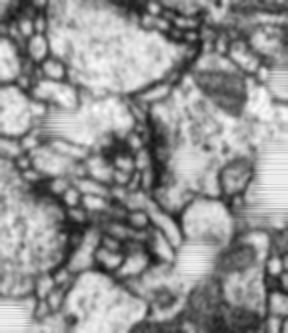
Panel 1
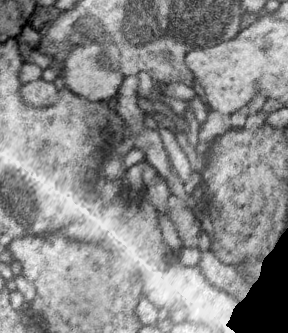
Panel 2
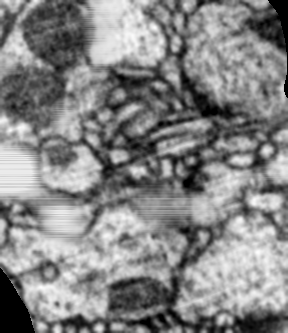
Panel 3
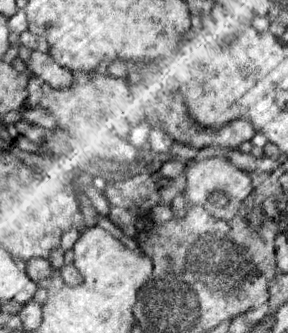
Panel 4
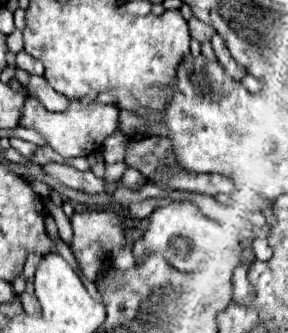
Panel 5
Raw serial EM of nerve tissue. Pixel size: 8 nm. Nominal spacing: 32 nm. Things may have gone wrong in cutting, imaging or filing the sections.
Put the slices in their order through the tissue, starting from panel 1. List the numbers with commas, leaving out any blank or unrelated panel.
1, 2, 3, 4, 5

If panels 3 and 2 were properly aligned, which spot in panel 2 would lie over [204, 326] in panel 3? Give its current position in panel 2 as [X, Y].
[13, 271]

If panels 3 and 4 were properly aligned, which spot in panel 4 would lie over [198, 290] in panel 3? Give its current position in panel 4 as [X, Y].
[155, 26]

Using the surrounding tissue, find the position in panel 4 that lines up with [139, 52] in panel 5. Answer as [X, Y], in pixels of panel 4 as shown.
[144, 27]

